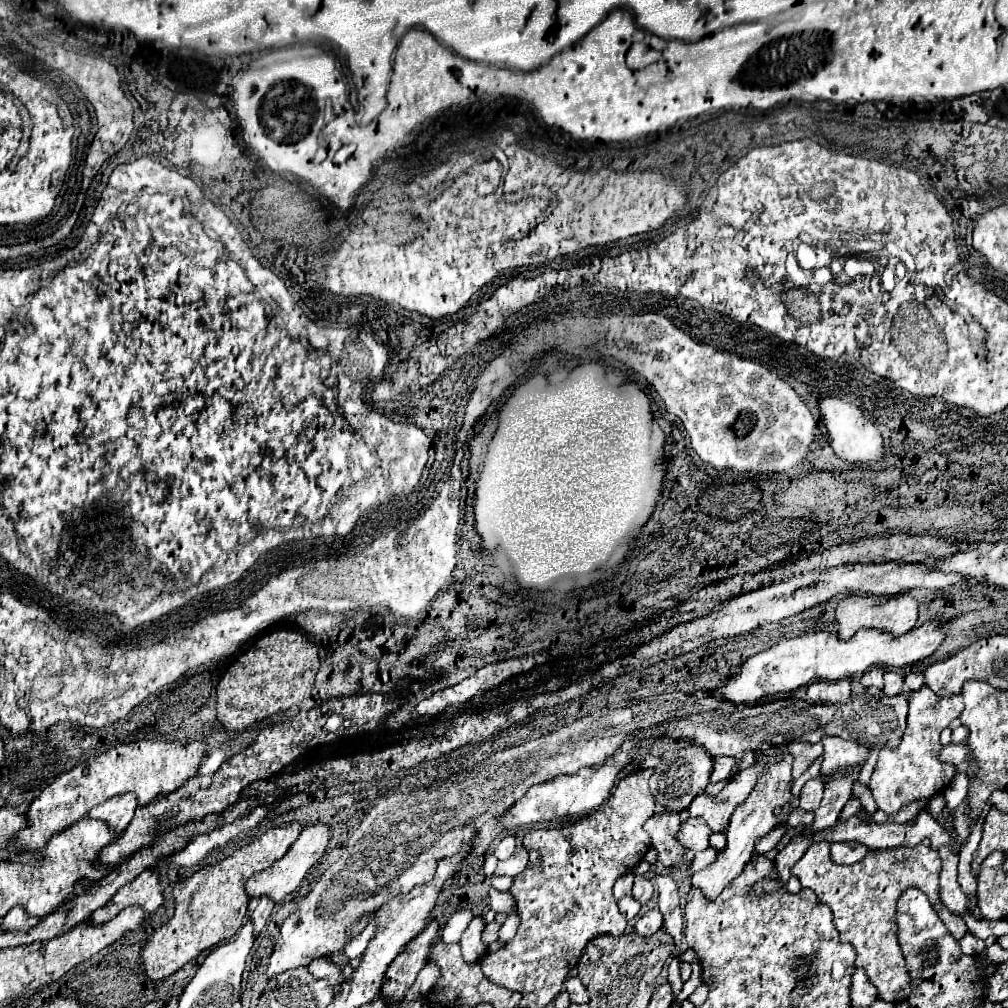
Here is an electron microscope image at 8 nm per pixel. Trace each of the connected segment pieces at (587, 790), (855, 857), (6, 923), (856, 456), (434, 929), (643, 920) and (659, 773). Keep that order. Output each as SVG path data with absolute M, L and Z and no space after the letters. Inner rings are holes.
M625 742L623 748L619 748L603 766L597 768L587 768L577 772L575 776L561 776L561 778L553 778L549 782L543 784L535 784L531 786L523 798L519 798L517 802L511 804L511 808L505 810L505 814L499 818L499 826L503 830L513 830L525 824L537 824L543 820L557 820L557 818L565 818L565 816L579 816L579 814L587 814L595 808L599 808L605 798L609 796L609 790L613 788L613 784L617 782L617 774L629 764L629 760L633 758L635 750L641 746L639 742Z
M833 842L831 844L831 860L837 864L861 862L869 852L873 850L859 842Z
M15 906L15 908L1 920L1 926L3 926L3 930L23 932L23 930L29 930L31 926L35 926L37 922L39 922L39 918L33 918L33 916L29 916L21 906Z
M823 398L819 400L819 410L823 414L823 422L829 434L829 444L839 458L843 458L845 462L865 462L865 464L873 464L885 458L883 438L879 430L867 418L863 418L857 406L839 398Z
M433 920L389 964L389 968L385 972L385 978L383 978L381 994L385 998L389 998L391 1004L397 1004L407 994L407 990L411 988L411 984L417 978L417 972L427 964L427 954L429 954L431 946L437 942L439 930L441 930L439 920Z
M653 908L653 910L647 910L645 914L639 916L639 920L635 922L635 932L641 936L651 936L661 926L663 926L663 916L657 908Z
M689 742L667 744L667 748L663 748L663 752L659 754L659 764L653 770L653 776L649 778L649 788L655 802L667 810L675 810L675 812L685 810L697 794L705 792L713 764L715 764L713 758L707 756L707 752L697 744L689 744Z

